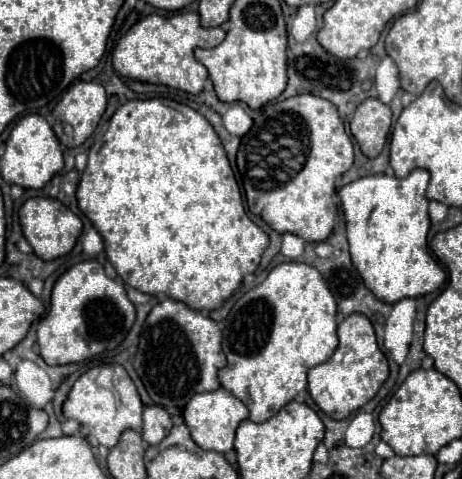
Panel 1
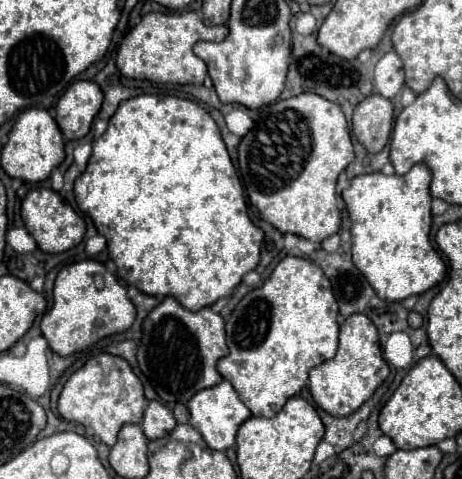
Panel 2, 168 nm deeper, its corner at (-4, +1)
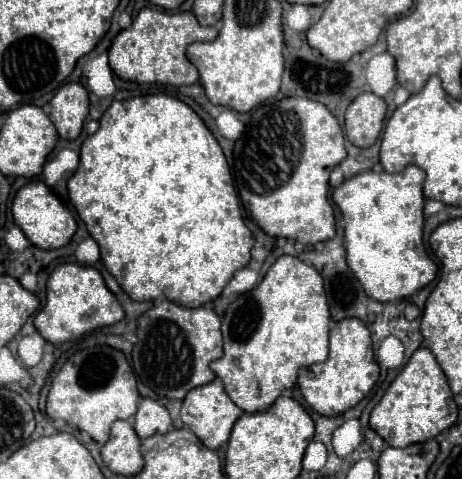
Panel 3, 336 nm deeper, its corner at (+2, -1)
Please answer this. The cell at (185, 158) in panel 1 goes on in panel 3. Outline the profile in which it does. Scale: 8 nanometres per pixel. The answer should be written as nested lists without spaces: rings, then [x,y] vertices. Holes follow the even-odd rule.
[[[147,94],[115,100],[105,110],[99,130],[81,146],[79,168],[68,179],[67,188],[71,205],[101,248],[105,268],[131,300],[145,302],[163,296],[181,306],[197,308],[215,300],[233,272],[251,260],[249,252],[255,240],[243,222],[223,150],[203,120],[173,96]]]

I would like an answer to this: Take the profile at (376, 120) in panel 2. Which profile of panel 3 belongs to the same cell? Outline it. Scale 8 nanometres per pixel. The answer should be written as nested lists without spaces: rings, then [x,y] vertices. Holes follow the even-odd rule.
[[[373,92],[359,94],[345,112],[347,138],[359,148],[369,148],[381,134],[385,112],[387,104],[381,96]]]

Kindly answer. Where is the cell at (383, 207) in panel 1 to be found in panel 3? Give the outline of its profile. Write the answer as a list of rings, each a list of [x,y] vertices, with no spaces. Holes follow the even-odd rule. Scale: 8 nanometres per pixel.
[[[407,166],[403,172],[387,174],[387,172],[361,172],[353,178],[345,180],[331,194],[331,199],[345,220],[344,243],[346,262],[351,272],[361,282],[367,296],[379,302],[391,302],[427,286],[437,276],[437,264],[427,256],[423,244],[423,180],[425,172],[417,166]]]

